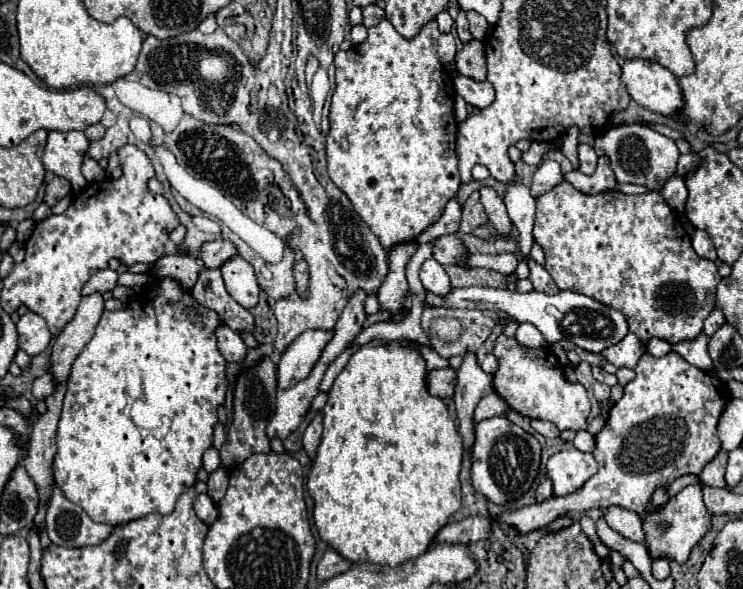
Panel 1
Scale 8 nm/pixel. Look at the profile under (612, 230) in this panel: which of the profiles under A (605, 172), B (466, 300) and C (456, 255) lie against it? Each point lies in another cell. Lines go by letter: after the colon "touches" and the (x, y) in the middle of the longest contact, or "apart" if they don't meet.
A: touches (587, 193)
B: touches (600, 303)
C: apart

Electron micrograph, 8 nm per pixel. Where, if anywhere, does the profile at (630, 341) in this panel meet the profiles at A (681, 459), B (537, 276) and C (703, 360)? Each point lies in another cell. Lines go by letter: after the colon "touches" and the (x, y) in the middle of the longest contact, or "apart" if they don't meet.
A: touches (639, 359)
B: apart
C: apart

